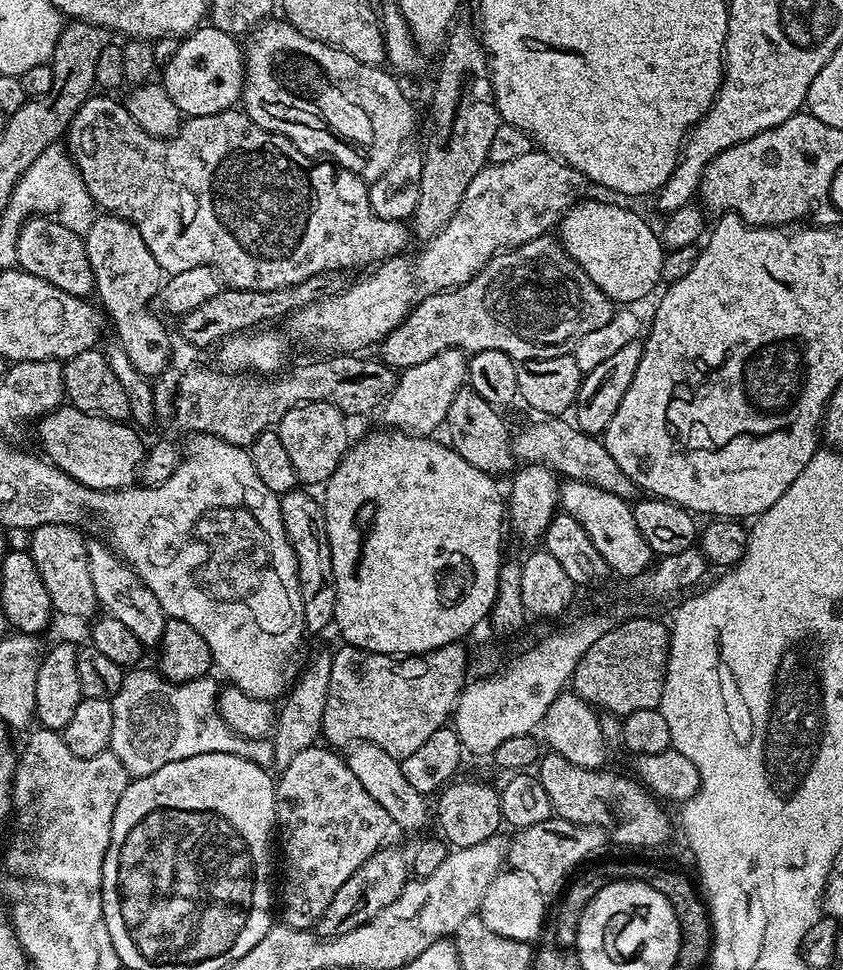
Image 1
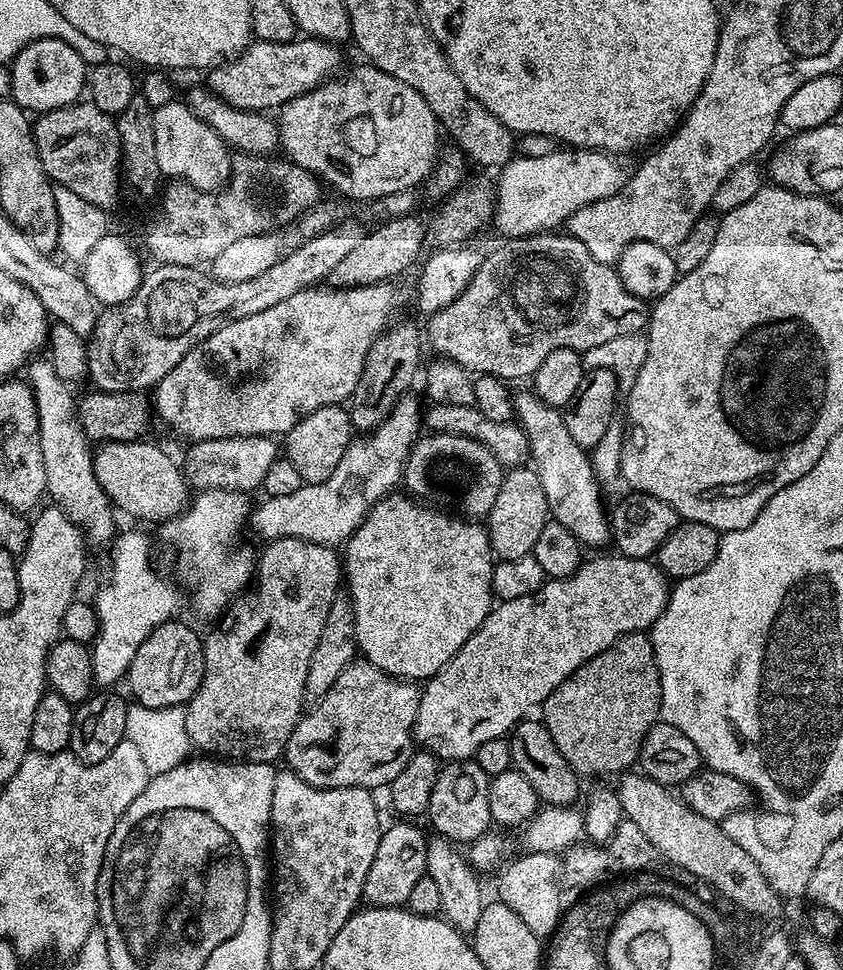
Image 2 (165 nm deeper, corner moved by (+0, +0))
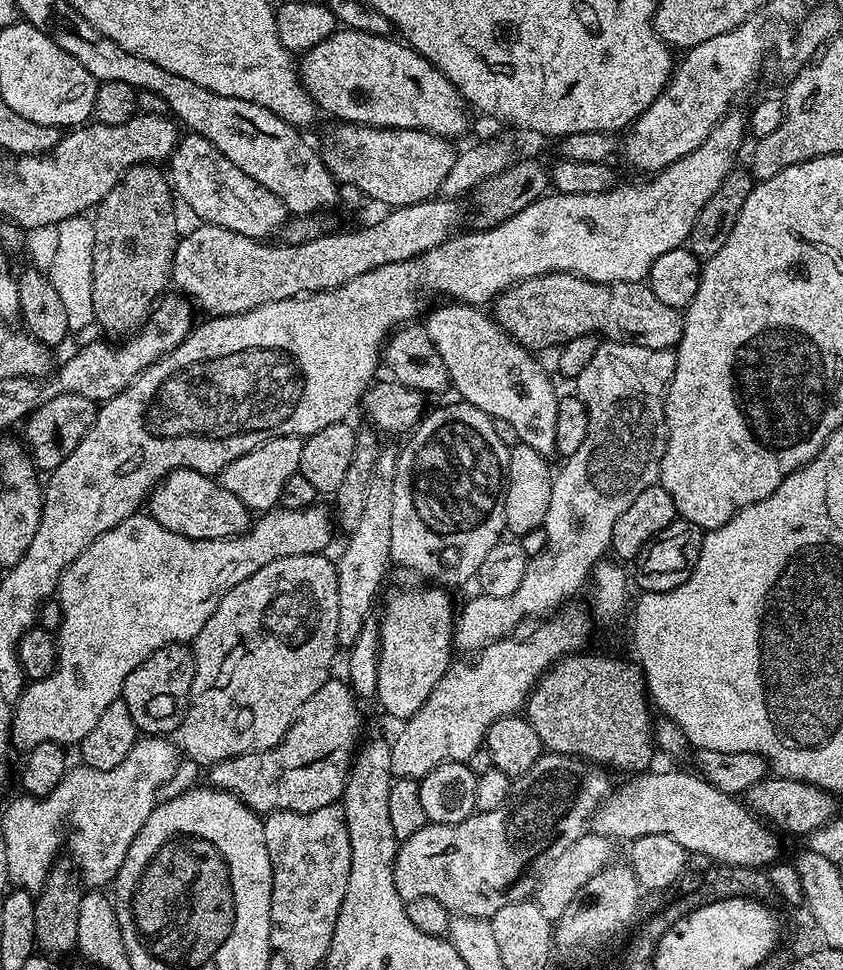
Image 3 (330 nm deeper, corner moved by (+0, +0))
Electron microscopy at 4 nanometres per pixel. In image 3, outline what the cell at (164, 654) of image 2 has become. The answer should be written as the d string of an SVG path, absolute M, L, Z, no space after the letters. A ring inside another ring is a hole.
M167 644L154 650L146 662L142 662L129 674L124 683L122 699L126 706L130 706L130 718L134 718L141 733L164 736L179 729L184 720L184 711L188 709L195 665L188 644Z

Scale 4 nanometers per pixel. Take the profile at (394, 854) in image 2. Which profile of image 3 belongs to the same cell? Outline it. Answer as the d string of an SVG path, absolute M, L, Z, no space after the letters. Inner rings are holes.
M548 752L541 754L538 762L512 781L512 793L498 810L476 812L457 824L425 822L410 838L399 841L396 860L392 863L394 886L406 900L436 898L446 910L458 916L475 920L488 920L510 900L504 896L508 887L552 844L553 853L565 852L578 838L589 831L592 815L613 791L614 783L599 764L589 763L576 756L561 756Z

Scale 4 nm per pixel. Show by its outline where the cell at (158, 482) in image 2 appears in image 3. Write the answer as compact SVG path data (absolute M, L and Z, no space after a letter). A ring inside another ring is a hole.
M179 468L165 476L152 489L146 501L146 508L158 523L166 526L166 530L174 530L174 534L182 534L195 540L225 540L231 536L240 536L250 527L250 509L245 504L238 502L238 498L234 498L234 494L230 494L230 490L226 490L226 486L222 486L219 479L189 468Z

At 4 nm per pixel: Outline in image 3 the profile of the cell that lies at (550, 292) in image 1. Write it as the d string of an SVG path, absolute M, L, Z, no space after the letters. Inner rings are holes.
M572 272L520 280L496 297L494 307L496 323L529 350L555 349L579 336L597 336L608 342L623 340L650 350L672 350L680 343L684 329L683 311L666 306L647 283L599 284Z

